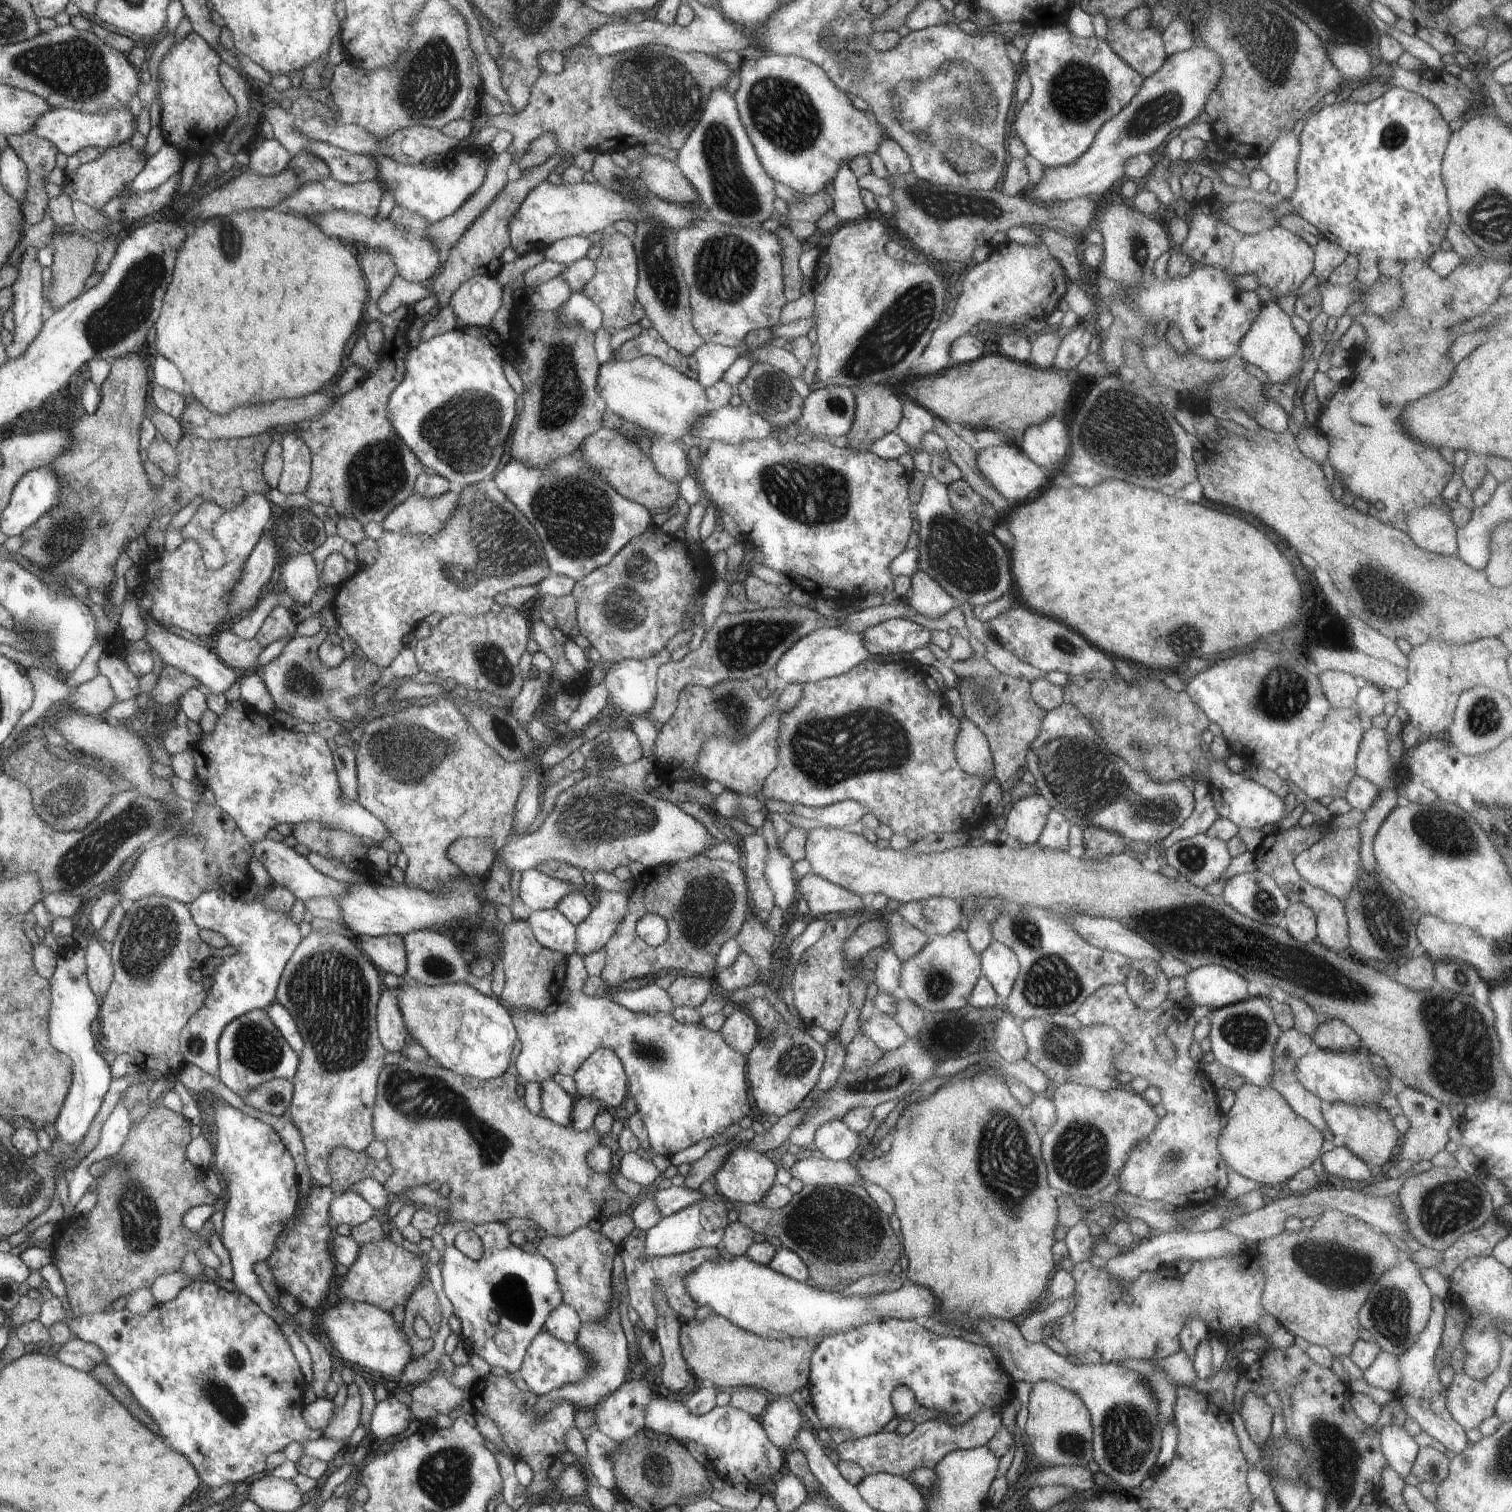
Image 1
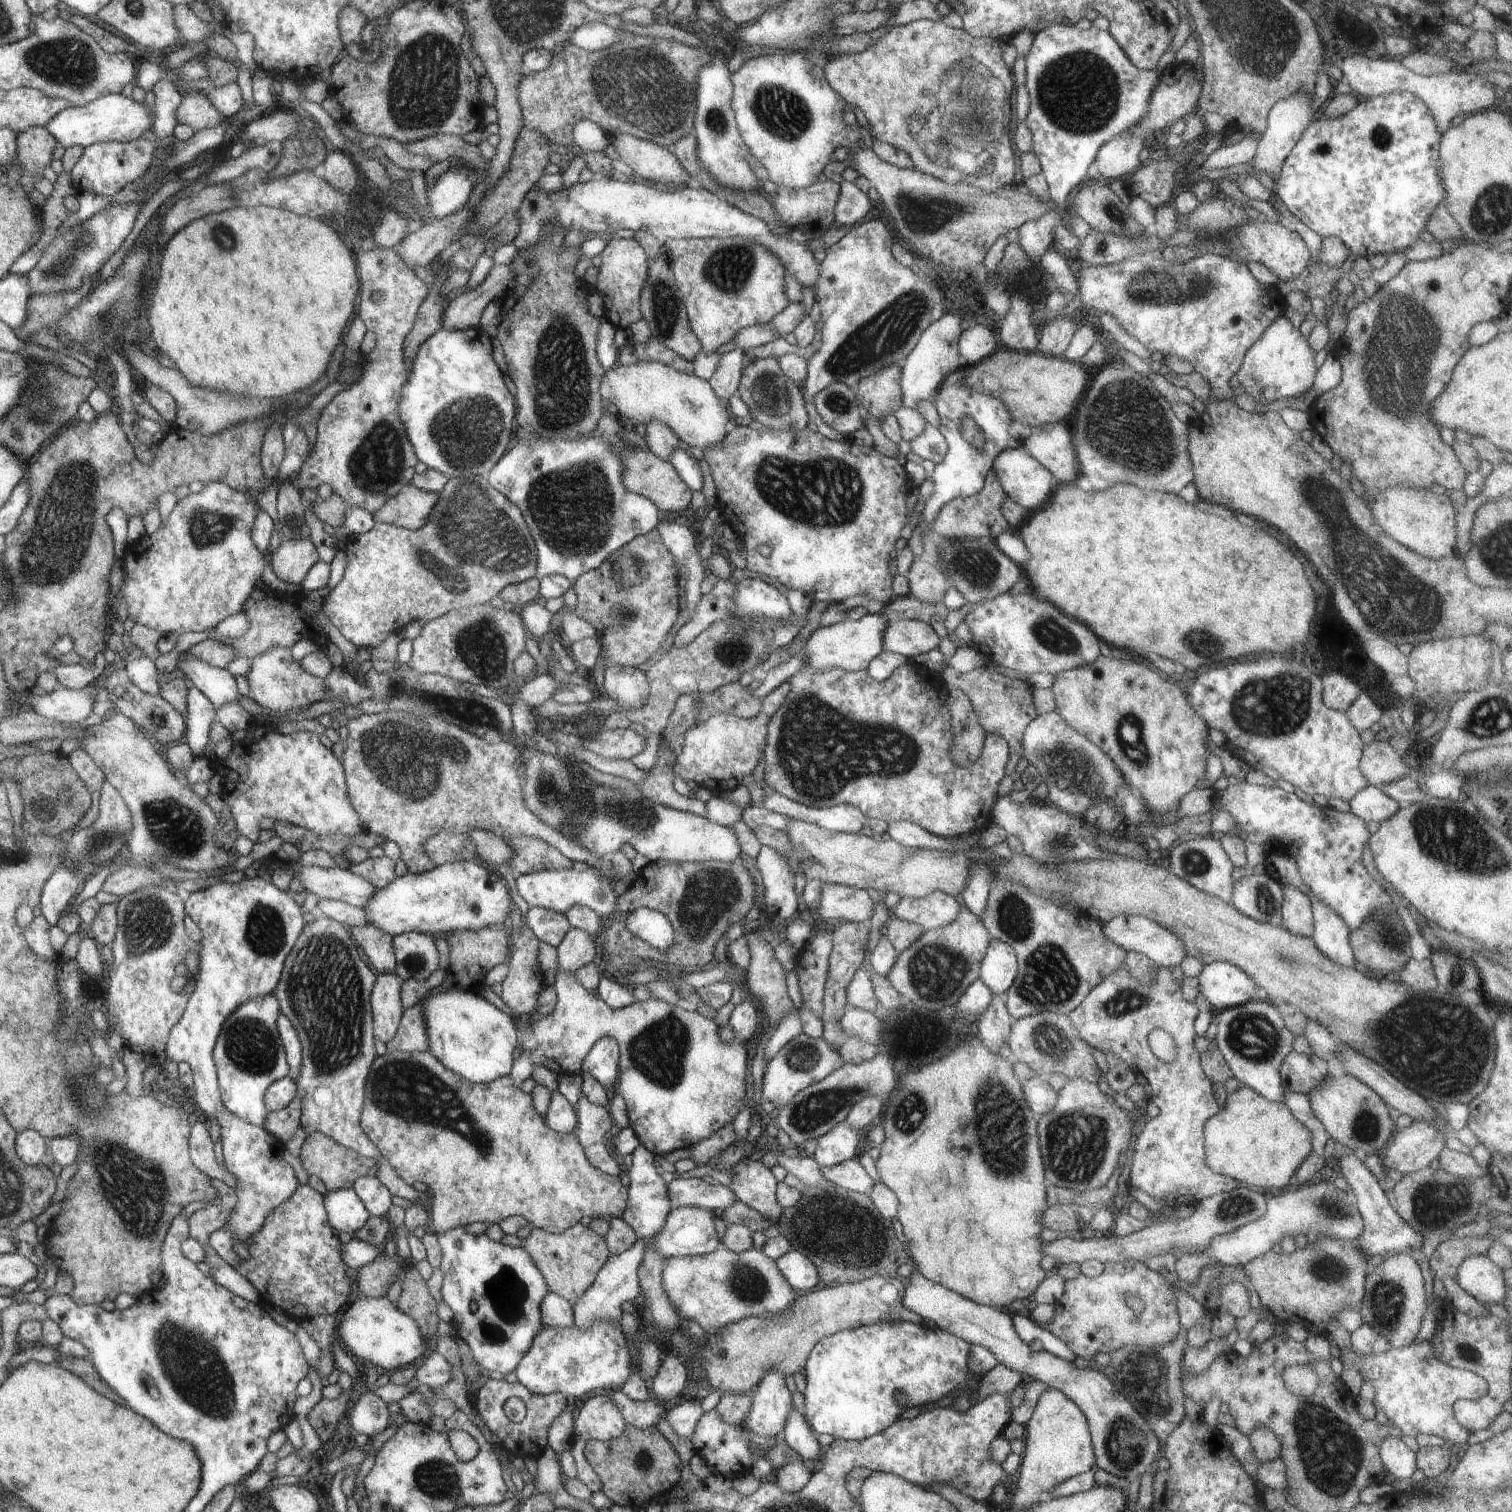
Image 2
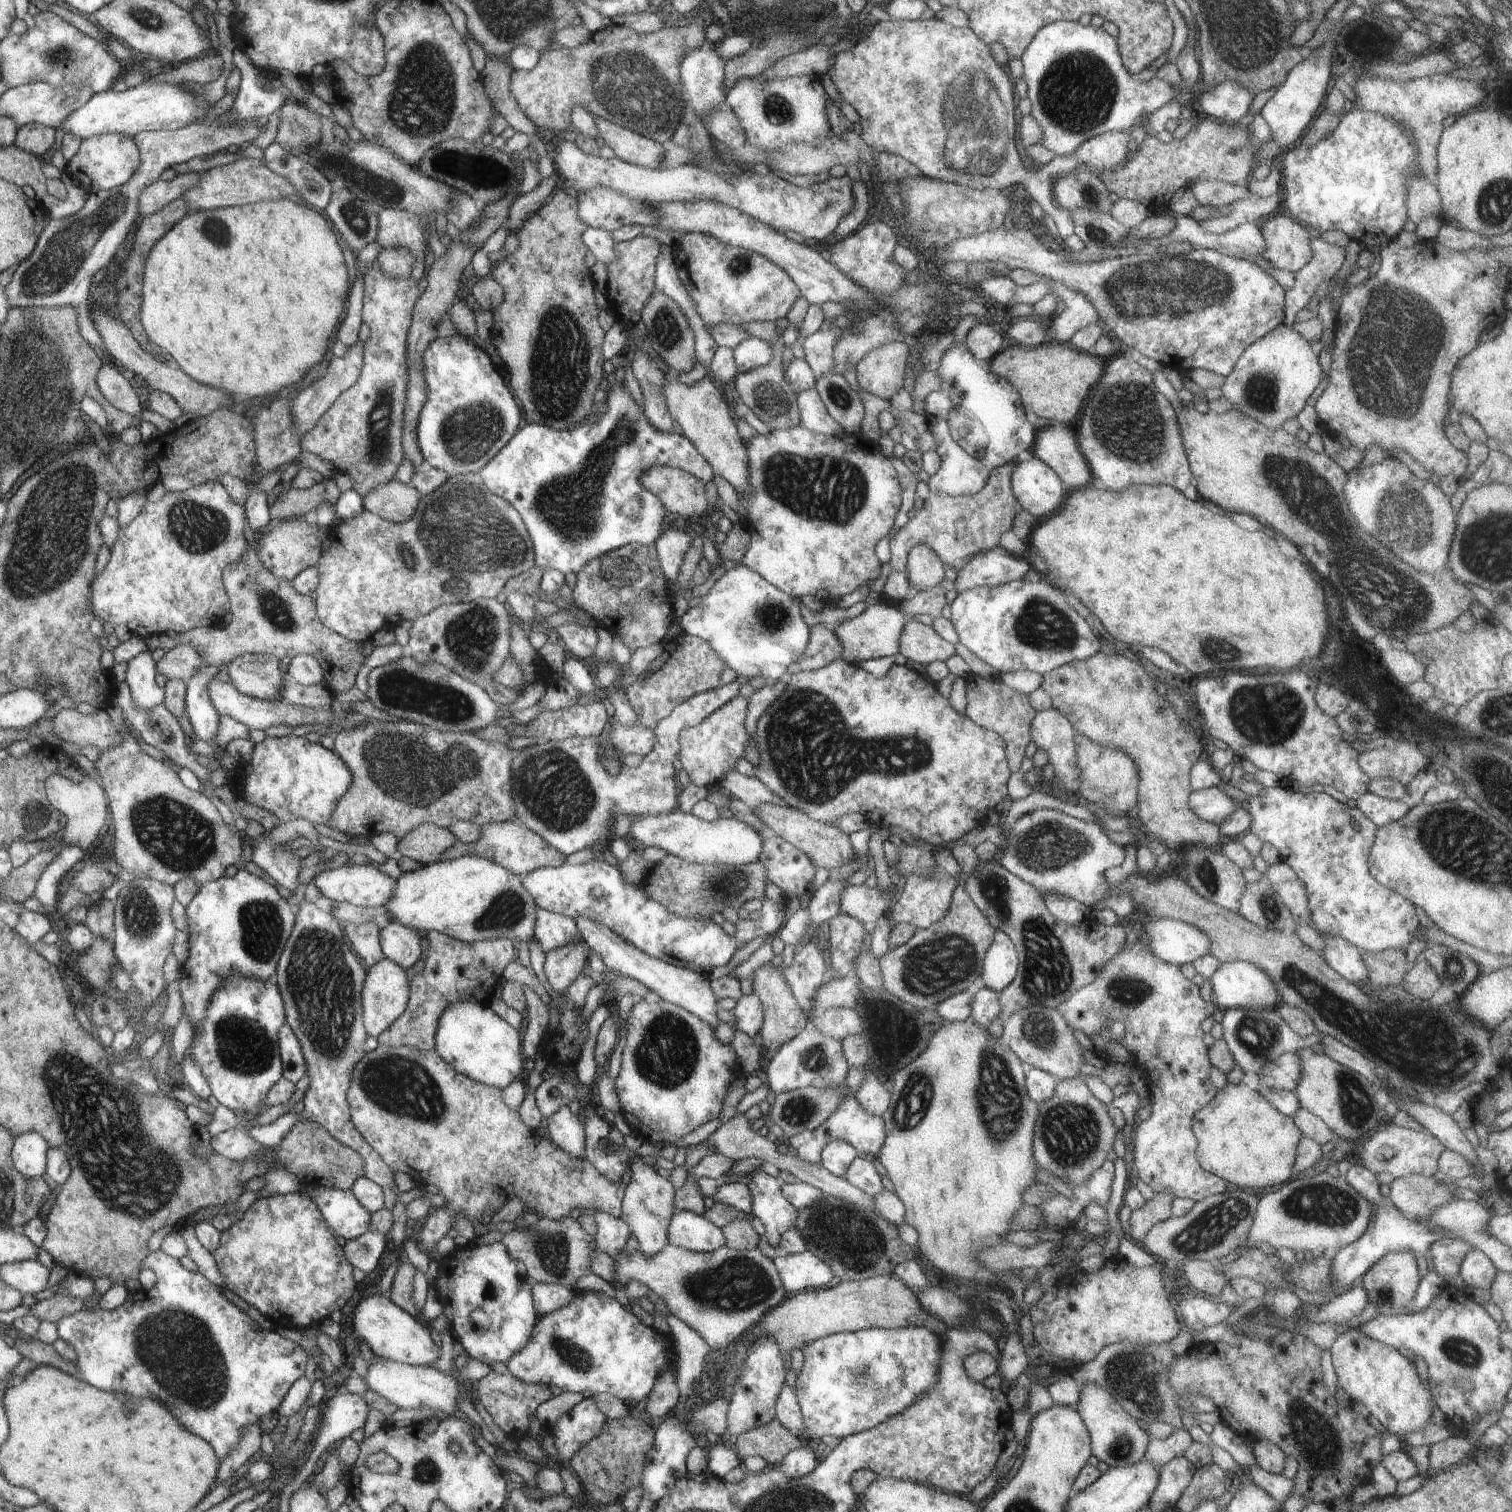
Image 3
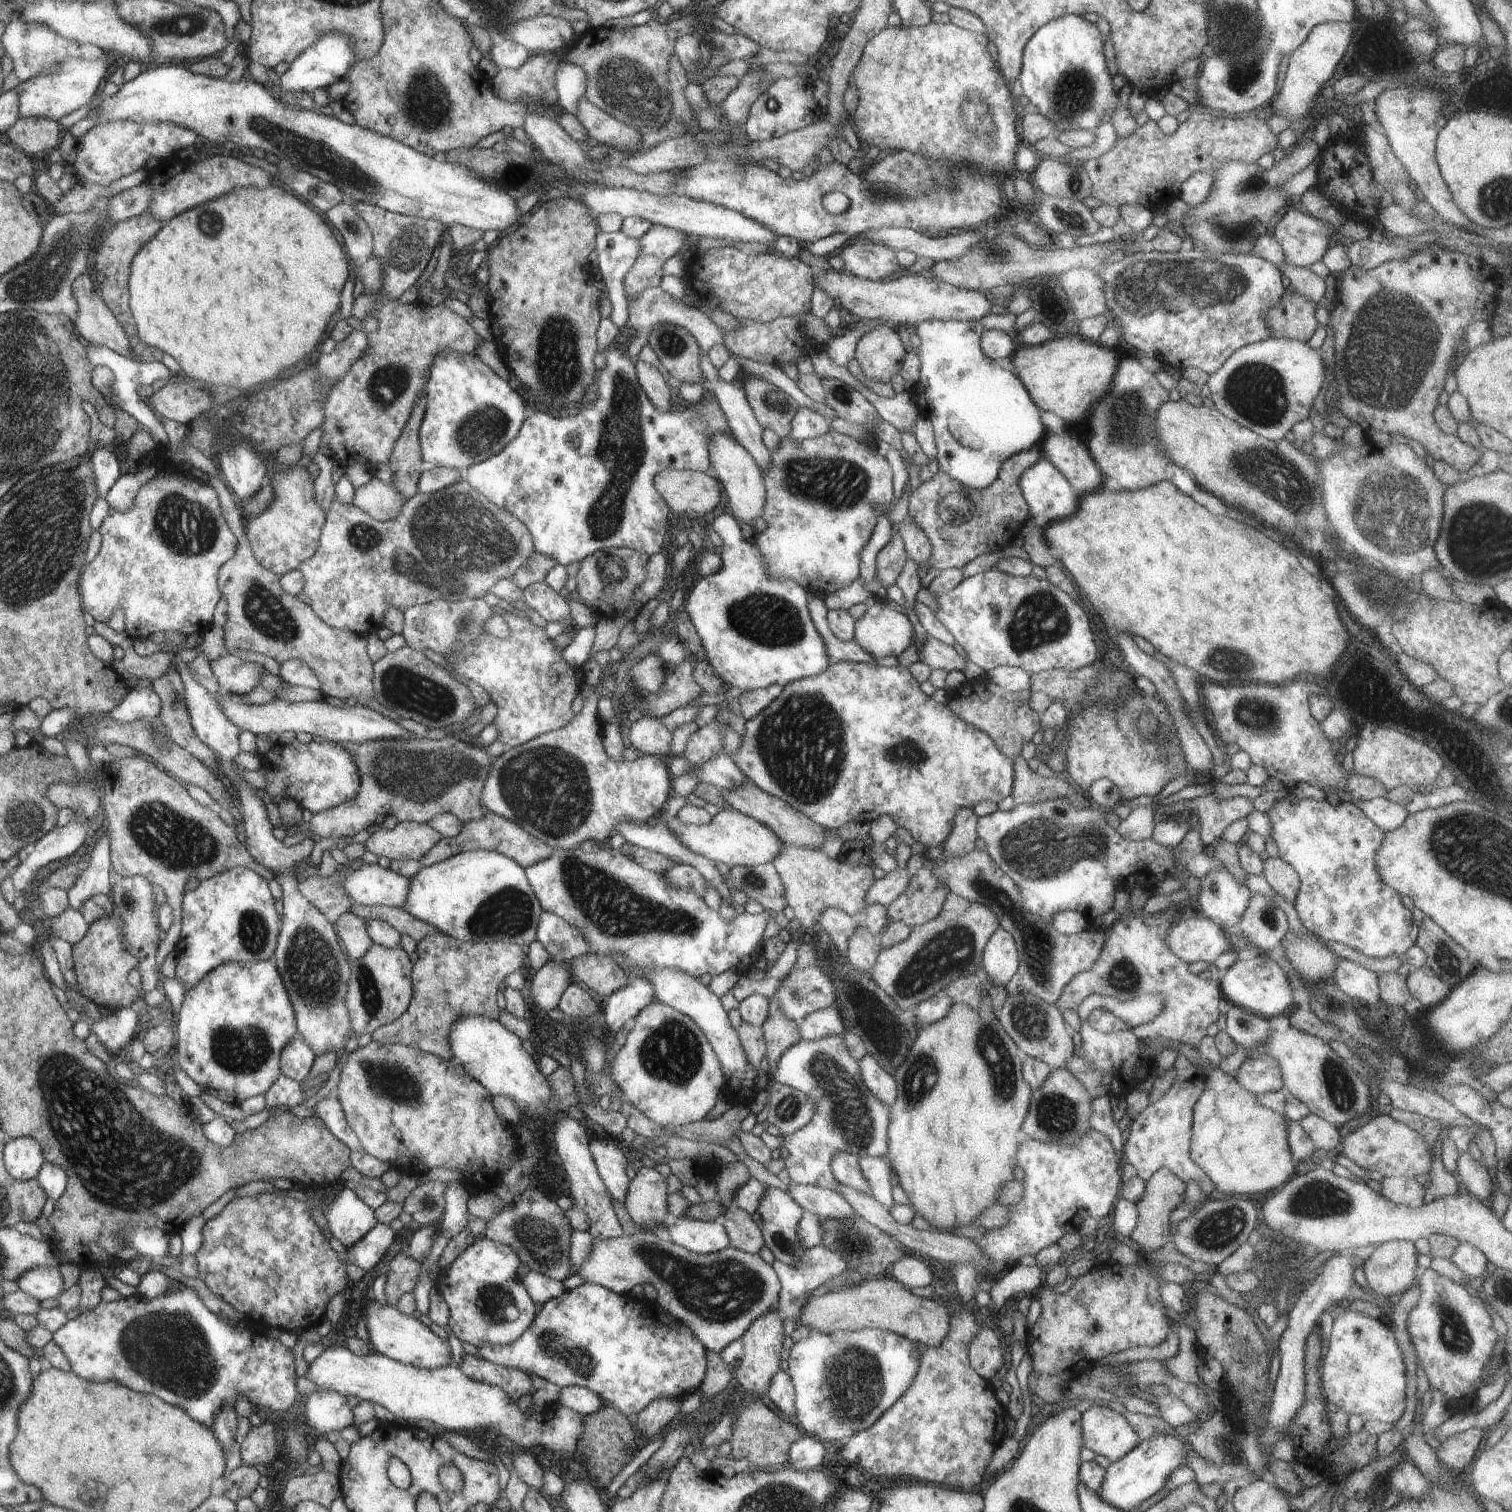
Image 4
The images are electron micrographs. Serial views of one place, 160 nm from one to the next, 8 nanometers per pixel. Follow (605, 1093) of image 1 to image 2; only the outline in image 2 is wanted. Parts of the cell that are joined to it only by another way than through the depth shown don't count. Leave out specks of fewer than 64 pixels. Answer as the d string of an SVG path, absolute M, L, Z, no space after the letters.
M602 1037L582 1064L582 1074L592 1075L611 1094L619 1080L619 1058L622 1051L616 1039Z

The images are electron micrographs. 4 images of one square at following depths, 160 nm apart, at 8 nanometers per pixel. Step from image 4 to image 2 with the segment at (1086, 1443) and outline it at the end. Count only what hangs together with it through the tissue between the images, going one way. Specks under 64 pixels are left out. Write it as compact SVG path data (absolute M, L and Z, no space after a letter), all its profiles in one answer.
M914 1269L909 1278L910 1284L905 1288L903 1296L903 1305L908 1310L915 1312L926 1321L932 1320L932 1322L936 1323L938 1329L948 1331L950 1334L962 1338L962 1340L969 1342L971 1345L983 1346L992 1352L992 1354L995 1354L996 1360L1000 1364L1020 1374L1027 1374L1034 1381L1040 1381L1049 1386L1050 1389L1061 1390L1076 1403L1076 1406L1080 1407L1088 1421L1095 1463L1098 1468L1102 1468L1102 1470L1106 1470L1106 1472L1110 1472L1114 1476L1122 1476L1122 1478L1130 1481L1151 1470L1152 1463L1158 1457L1157 1455L1161 1448L1159 1438L1151 1429L1147 1418L1143 1417L1137 1411L1137 1408L1117 1391L1114 1383L1104 1372L1090 1367L1078 1368L1072 1361L1057 1357L1044 1349L1040 1351L1031 1350L1030 1345L1021 1340L1018 1333L1016 1333L1012 1324L1012 1318L1006 1312L1002 1312L1002 1309L976 1304L974 1301L928 1280L920 1274L918 1269Z

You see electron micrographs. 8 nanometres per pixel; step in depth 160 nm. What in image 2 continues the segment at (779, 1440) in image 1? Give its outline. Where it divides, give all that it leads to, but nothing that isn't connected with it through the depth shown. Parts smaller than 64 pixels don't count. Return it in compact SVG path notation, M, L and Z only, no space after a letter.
M770 1369L753 1390L751 1397L752 1406L742 1424L744 1430L767 1439L780 1437L794 1408L784 1374Z

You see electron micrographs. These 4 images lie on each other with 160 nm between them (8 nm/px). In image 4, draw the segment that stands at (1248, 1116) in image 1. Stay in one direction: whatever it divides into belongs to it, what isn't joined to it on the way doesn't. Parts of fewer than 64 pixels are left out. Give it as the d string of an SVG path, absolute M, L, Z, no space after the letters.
M1218 1066L1204 1071L1201 1083L1204 1089L1193 1108L1189 1151L1192 1160L1206 1173L1215 1188L1230 1195L1252 1198L1255 1194L1266 1194L1286 1184L1297 1170L1288 1144L1288 1120L1284 1114L1262 1106L1257 1095L1241 1087L1236 1078L1227 1075Z

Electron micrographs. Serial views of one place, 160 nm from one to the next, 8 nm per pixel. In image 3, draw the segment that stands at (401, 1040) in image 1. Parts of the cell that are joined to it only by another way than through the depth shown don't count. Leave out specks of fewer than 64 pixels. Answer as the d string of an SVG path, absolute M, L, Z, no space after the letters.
M383 958L368 969L368 976L364 981L361 999L363 1004L363 1023L368 1029L369 1036L378 1037L390 1025L394 1024L407 1010L408 989L410 983L406 978L406 971L398 963Z

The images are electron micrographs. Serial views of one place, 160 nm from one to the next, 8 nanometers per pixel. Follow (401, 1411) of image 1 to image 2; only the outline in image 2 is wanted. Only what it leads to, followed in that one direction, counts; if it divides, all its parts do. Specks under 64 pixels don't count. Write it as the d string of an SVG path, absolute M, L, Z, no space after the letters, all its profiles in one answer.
M368 1390L360 1395L346 1418L350 1418L352 1432L356 1430L372 1438L388 1428L391 1414L384 1399Z

